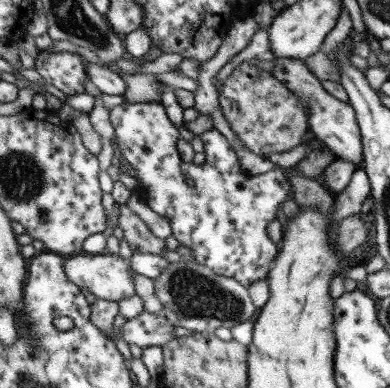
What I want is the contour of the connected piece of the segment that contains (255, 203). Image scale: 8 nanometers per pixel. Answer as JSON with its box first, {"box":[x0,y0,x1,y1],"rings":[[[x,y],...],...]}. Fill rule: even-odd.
{"box":[111,101,292,287],"rings":[[[123,101],[111,109],[111,121],[116,129],[116,143],[124,159],[136,171],[138,187],[135,193],[153,212],[165,217],[171,227],[171,236],[179,245],[191,250],[199,265],[207,266],[216,274],[236,279],[243,287],[267,275],[277,254],[277,247],[267,237],[267,225],[276,220],[277,206],[292,196],[291,185],[279,169],[250,176],[240,170],[235,152],[222,135],[211,128],[204,136],[204,162],[195,166],[183,161],[178,149],[179,131],[169,121],[165,107],[160,103],[134,103]]]}

